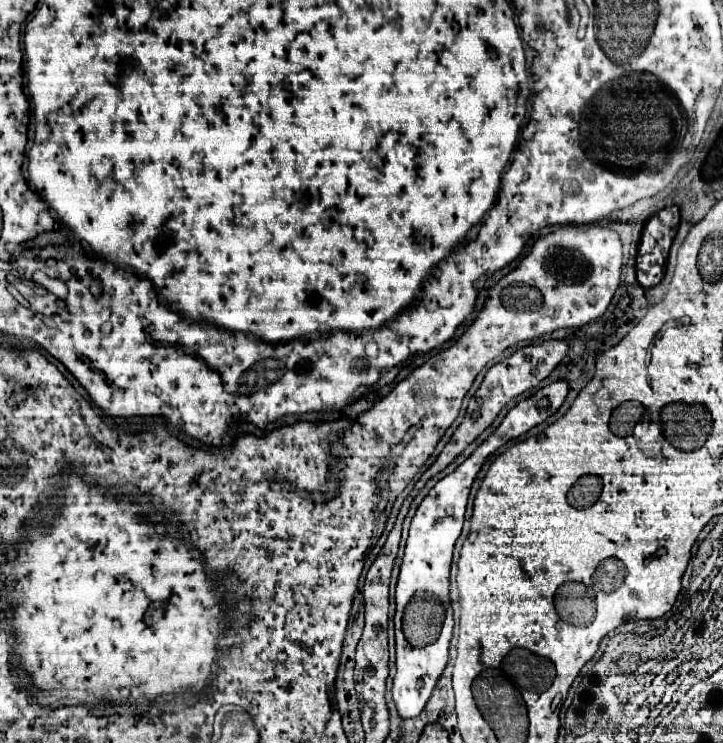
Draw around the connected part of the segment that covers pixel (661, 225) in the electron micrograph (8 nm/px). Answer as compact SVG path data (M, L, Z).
M669 206L653 214L641 232L641 244L637 250L637 282L643 288L651 288L661 282L669 246L677 234L679 208Z

